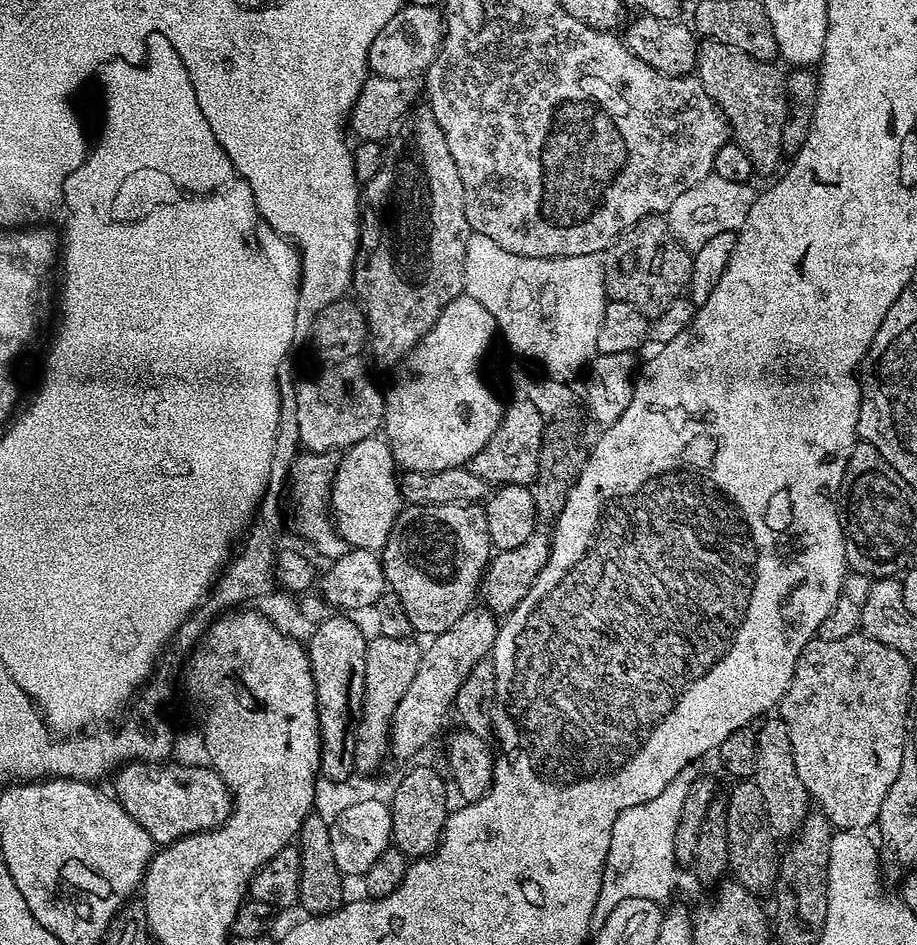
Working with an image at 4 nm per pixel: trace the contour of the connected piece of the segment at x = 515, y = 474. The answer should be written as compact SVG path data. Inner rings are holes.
M516 398L512 405L503 409L498 430L490 434L490 442L474 454L470 467L478 478L482 478L490 486L502 484L532 485L538 474L538 454L542 446L546 417L534 406L534 402Z

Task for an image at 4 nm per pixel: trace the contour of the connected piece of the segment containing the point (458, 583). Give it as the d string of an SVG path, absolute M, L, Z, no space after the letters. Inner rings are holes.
M409 504L401 507L398 518L390 530L390 538L386 538L382 559L388 588L398 598L398 602L402 602L402 610L406 610L406 618L410 618L413 633L425 632L425 637L431 638L450 630L450 626L454 626L454 622L458 622L458 618L462 618L462 614L466 614L477 603L478 593L481 591L484 579L484 570L493 555L494 549L490 542L490 530L486 530L486 514L480 504Z

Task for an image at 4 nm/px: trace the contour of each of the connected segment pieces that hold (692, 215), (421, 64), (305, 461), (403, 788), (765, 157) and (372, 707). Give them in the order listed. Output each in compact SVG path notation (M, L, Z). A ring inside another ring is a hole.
M714 174L707 176L702 182L690 186L690 190L686 190L686 194L681 194L674 206L670 206L666 219L672 233L685 248L695 250L718 234L739 232L758 195L757 189L752 187L751 183L726 182L726 178L718 178Z
M414 2L405 3L404 7L399 8L394 14L394 18L386 22L378 38L374 38L368 55L369 69L375 75L384 78L419 77L427 73L442 41L444 41L444 18L441 9L418 6Z
M300 452L291 466L286 482L286 504L290 506L290 518L295 532L310 542L315 550L327 561L337 560L348 547L336 532L331 518L331 490L333 478L337 474L341 455L337 452Z
M412 768L401 778L400 785L392 792L392 800L390 799L392 844L403 856L409 858L430 856L440 845L444 824L450 815L450 807L448 808L450 788L445 777L441 776L432 768Z
M707 38L699 41L696 50L695 75L704 83L706 94L720 107L722 114L728 120L730 136L740 145L750 158L753 173L768 176L776 167L781 167L782 161L782 126L786 122L786 86L785 73L776 69L775 63L767 60L756 60L742 50L734 50L734 46L726 46L717 40Z
M376 634L368 641L366 650L366 682L364 683L364 701L362 714L356 731L356 741L352 754L356 758L356 772L372 772L384 756L389 755L392 739L392 719L398 710L398 702L402 702L402 694L406 694L410 682L414 682L414 674L418 671L418 662L422 651L415 639L386 638Z

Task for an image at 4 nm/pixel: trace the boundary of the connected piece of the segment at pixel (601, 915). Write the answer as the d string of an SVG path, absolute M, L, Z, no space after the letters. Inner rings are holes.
M699 763L687 764L686 767L650 802L627 808L618 814L612 827L610 850L602 874L602 890L592 915L593 925L606 922L610 910L626 898L650 898L657 902L664 899L676 888L678 865L674 858L674 830L678 830L678 818L682 818L682 805L690 786L702 775Z

